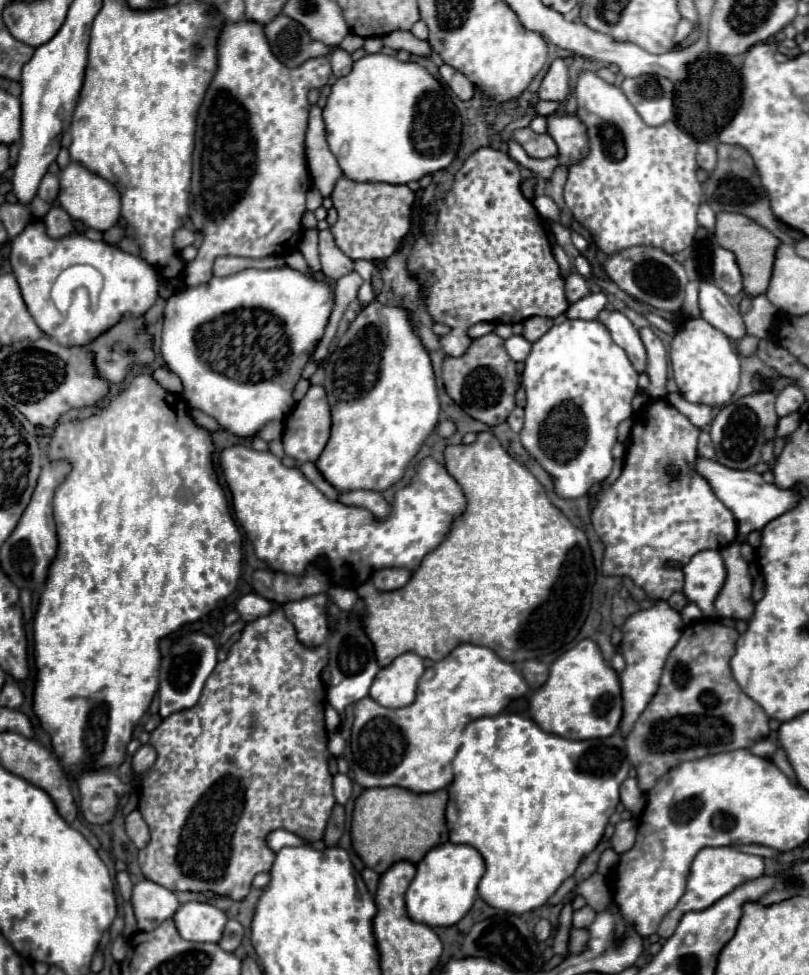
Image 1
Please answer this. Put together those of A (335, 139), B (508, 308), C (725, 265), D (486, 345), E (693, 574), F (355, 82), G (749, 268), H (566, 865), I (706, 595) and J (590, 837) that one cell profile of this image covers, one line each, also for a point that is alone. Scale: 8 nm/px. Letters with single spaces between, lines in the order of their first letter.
A F
B
C
D
E I
G
H J

